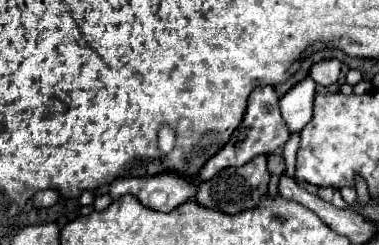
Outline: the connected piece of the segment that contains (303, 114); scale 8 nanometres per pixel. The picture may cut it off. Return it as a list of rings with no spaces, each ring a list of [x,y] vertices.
[[[308,76],[300,84],[296,84],[282,100],[280,100],[280,112],[284,118],[284,124],[290,134],[302,132],[302,128],[312,120],[314,110],[314,80]]]

